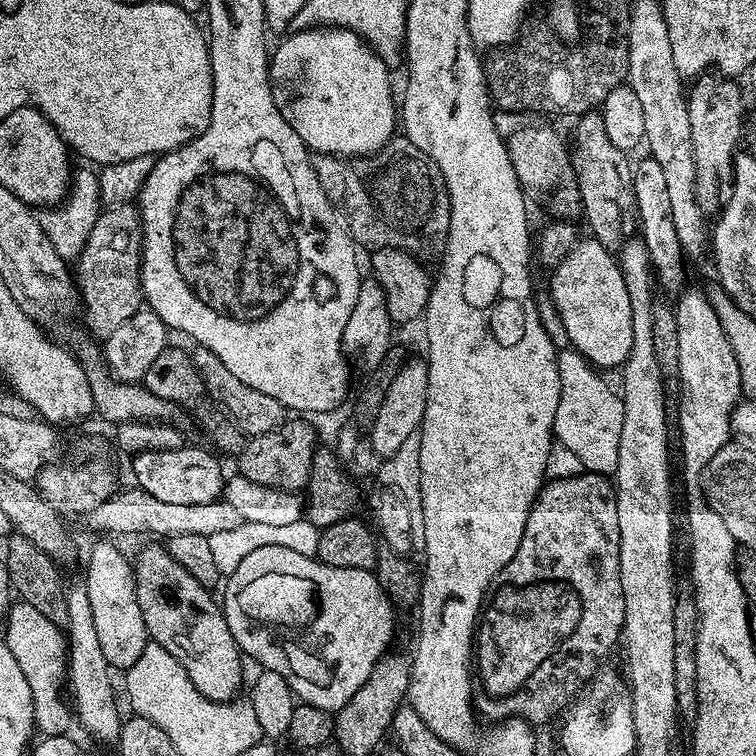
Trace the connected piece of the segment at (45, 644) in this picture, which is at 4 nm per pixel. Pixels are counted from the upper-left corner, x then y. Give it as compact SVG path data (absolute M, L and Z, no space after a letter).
M22 602L22 613L9 613L5 619L6 633L2 639L7 642L7 649L17 659L22 674L30 687L34 698L34 712L37 731L44 736L62 736L70 729L72 714L69 705L62 701L60 684L64 682L67 671L67 637L65 631L56 625L30 603Z

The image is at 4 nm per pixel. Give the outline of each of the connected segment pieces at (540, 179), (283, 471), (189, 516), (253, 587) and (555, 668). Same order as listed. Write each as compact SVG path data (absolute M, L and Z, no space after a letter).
M528 124L519 127L507 137L508 153L516 171L520 187L525 193L556 192L552 196L552 208L560 218L572 218L578 212L577 185L570 171L570 148L548 124Z
M285 419L279 427L249 439L248 445L238 456L239 475L271 488L300 490L307 485L308 476L312 473L312 459L318 447L317 434L307 419L292 419L296 420Z
M138 487L119 491L106 502L88 514L90 526L94 530L112 532L114 534L142 534L148 532L156 538L167 540L179 535L201 535L209 538L220 531L234 530L242 523L238 510L223 498L201 505L172 505L159 501L153 495L146 494Z
M258 546L238 562L238 570L227 577L223 588L224 617L241 653L257 660L261 669L280 674L301 704L318 706L333 714L339 712L393 647L397 613L375 571L335 568L317 558L286 550L286 546Z
M587 470L581 471L579 474L581 476L564 476L561 480L550 481L551 479L549 479L541 487L528 515L522 542L518 542L518 554L514 554L514 558L510 562L506 562L506 566L502 566L502 570L492 579L488 592L484 595L484 602L478 617L477 634L474 638L476 661L474 668L478 673L479 681L480 678L482 680L485 692L492 698L490 712L496 716L495 719L521 718L532 726L546 723L551 718L552 712L558 711L560 707L563 709L564 702L568 699L571 701L591 681L603 665L600 663L603 662L604 655L615 644L617 647L624 631L624 599L620 581L620 535L618 534L616 489L613 481L607 475Z

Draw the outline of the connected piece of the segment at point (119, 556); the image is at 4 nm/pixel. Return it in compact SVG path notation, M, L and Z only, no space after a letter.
M98 542L88 556L84 587L90 600L99 643L109 666L116 670L132 668L150 642L145 618L138 606L133 563L127 560L116 545Z

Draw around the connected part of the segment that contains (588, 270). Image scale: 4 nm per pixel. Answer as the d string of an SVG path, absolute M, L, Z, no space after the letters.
M581 239L560 265L551 269L550 276L550 301L561 316L567 343L597 369L619 369L630 354L634 326L630 322L630 294L626 294L617 257L599 241Z

